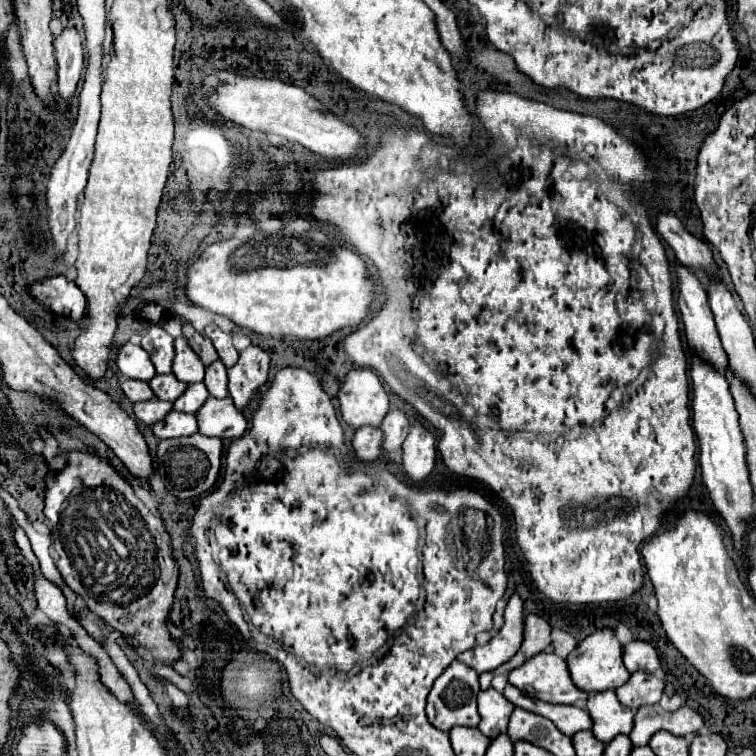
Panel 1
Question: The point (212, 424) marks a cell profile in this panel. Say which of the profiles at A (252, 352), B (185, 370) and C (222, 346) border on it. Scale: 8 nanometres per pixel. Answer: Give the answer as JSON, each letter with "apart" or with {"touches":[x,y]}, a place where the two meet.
{"A":{"touches":[234,403]},"B":"apart","C":"apart"}

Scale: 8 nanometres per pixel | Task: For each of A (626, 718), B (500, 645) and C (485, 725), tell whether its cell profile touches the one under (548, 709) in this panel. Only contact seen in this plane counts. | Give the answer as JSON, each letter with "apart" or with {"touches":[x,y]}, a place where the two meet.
{"A":{"touches":[588,716]},"B":"apart","C":{"touches":[508,700]}}

